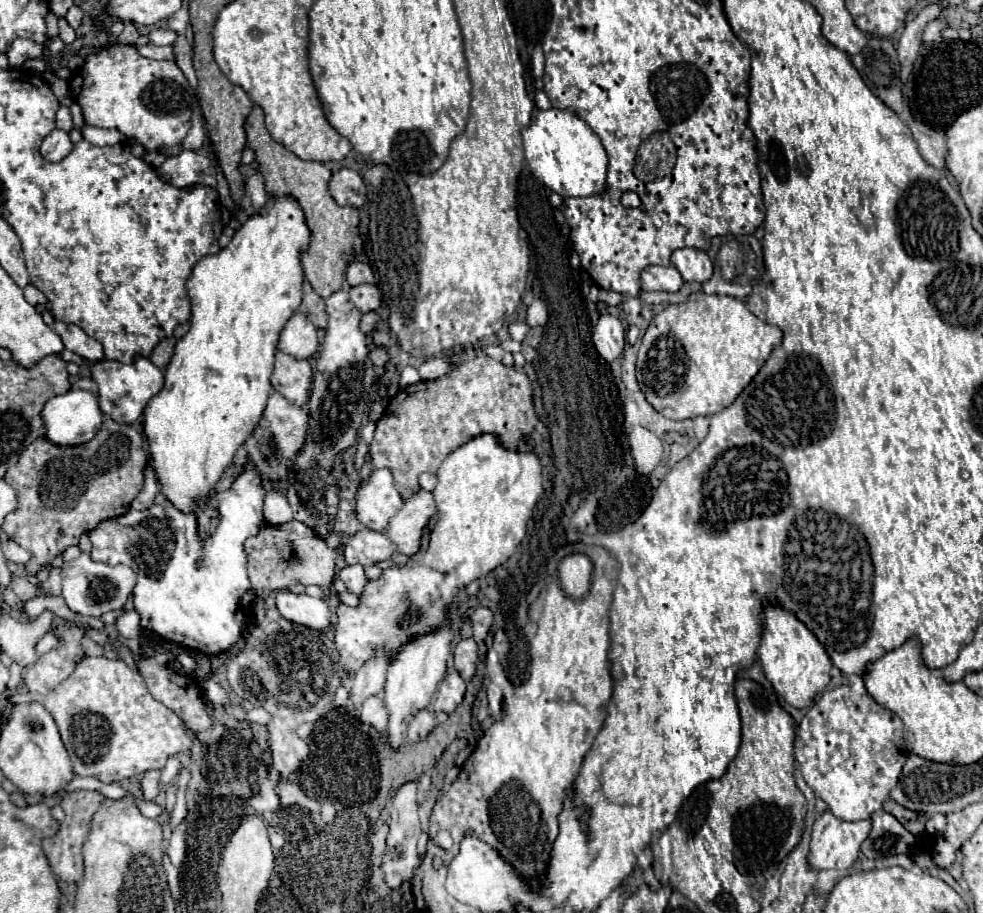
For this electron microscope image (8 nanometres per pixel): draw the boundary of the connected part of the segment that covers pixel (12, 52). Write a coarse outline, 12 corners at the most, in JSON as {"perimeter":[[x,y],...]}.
{"perimeter":[[15,39],[7,51],[9,67],[41,57],[43,47]]}

